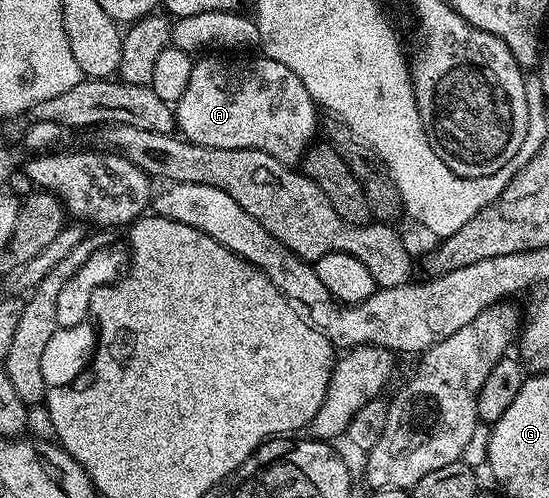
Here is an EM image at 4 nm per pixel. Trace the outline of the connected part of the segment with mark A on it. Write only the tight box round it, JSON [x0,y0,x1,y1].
[173,56,321,167]

